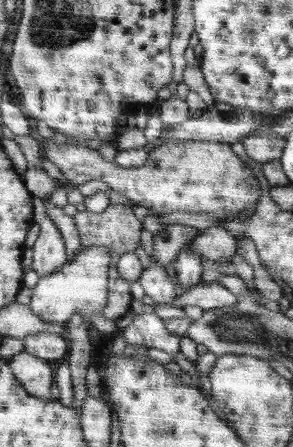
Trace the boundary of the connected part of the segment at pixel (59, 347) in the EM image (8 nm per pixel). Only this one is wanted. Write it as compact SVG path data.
M33 333L23 339L25 352L43 360L65 358L69 351L69 344L65 336L55 333Z

